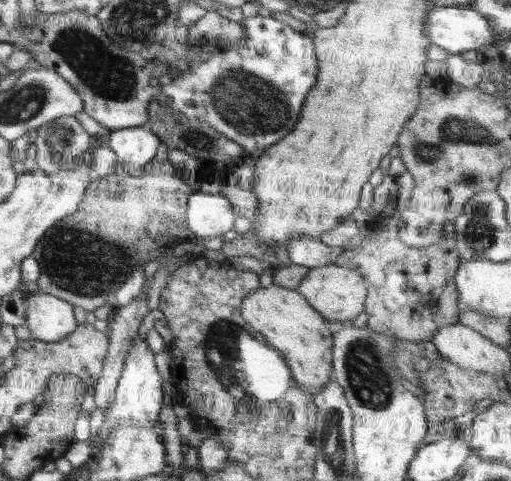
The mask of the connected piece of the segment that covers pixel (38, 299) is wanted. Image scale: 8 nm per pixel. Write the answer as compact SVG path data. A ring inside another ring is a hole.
M35 292L26 301L25 327L34 340L55 342L72 334L78 323L73 305L55 296Z

